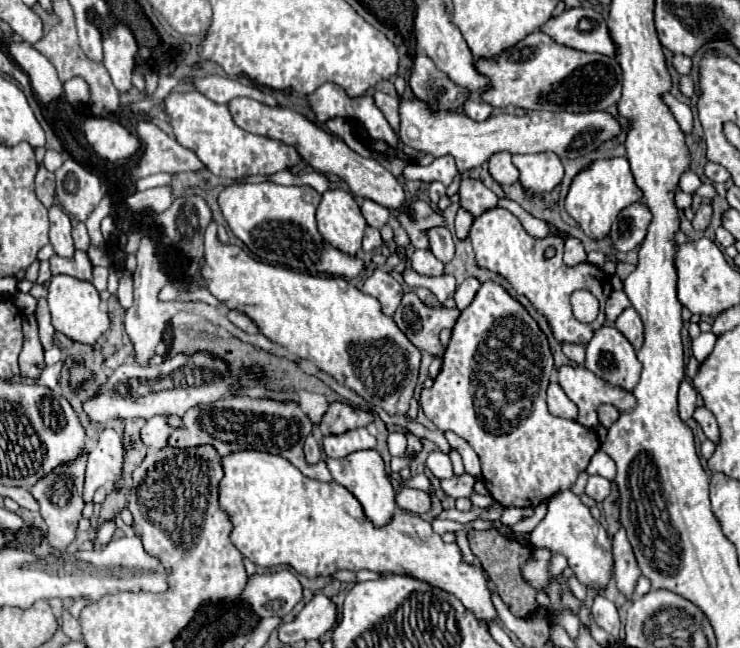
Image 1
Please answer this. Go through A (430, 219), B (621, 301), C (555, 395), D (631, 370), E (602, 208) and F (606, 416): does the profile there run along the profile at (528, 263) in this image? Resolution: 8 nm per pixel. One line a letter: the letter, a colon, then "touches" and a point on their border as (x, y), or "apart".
A: apart
B: touches (605, 304)
C: apart
D: touches (594, 334)
E: apart
F: apart

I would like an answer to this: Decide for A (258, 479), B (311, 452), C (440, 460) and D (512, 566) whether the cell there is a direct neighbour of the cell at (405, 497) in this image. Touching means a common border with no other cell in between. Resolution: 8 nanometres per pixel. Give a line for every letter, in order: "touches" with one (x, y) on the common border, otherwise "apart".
A: touches (407, 511)
B: apart
C: apart
D: apart

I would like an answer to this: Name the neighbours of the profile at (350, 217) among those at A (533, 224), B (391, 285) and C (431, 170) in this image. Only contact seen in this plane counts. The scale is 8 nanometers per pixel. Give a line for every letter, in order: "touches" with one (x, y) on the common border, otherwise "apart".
A: apart
B: apart
C: apart

